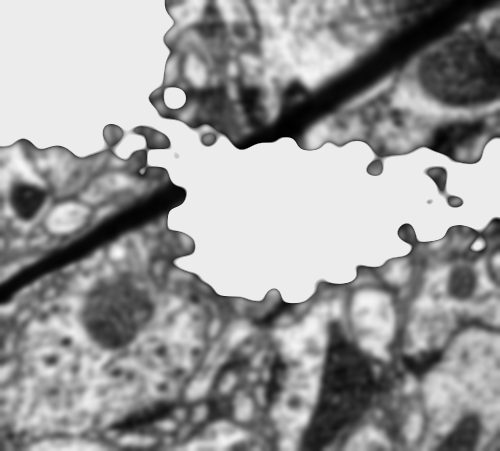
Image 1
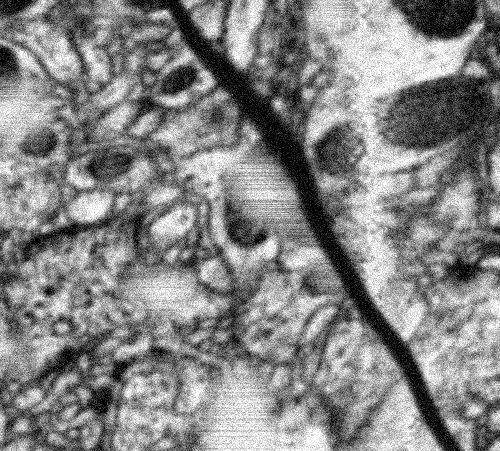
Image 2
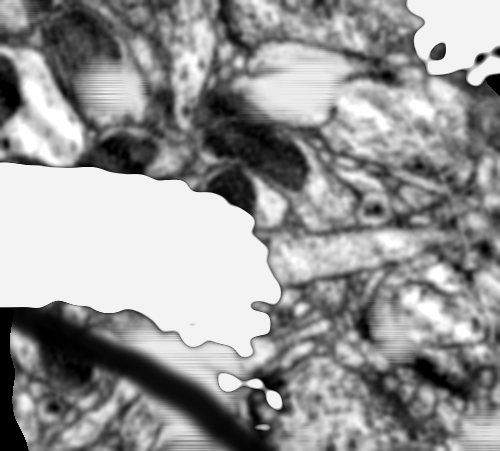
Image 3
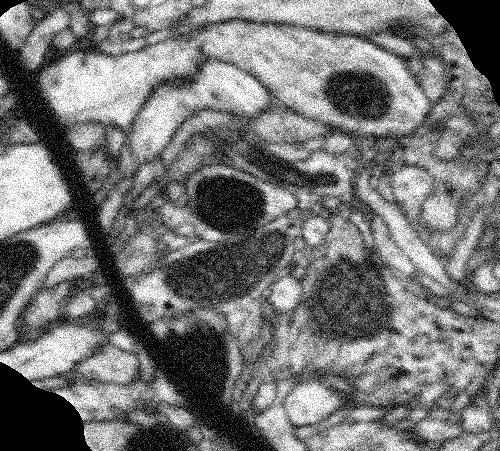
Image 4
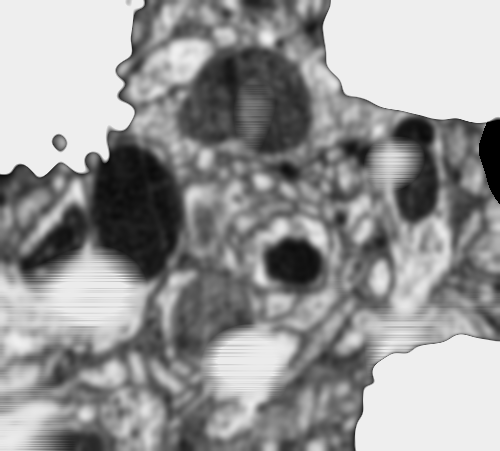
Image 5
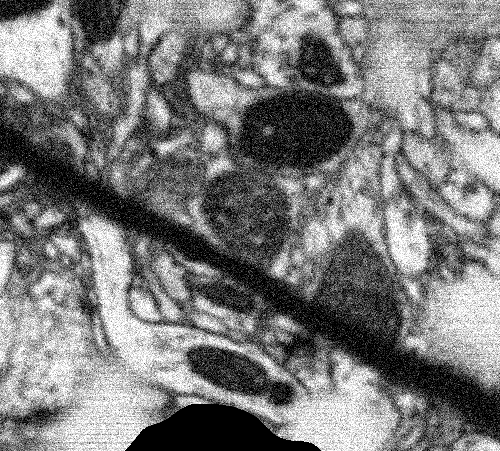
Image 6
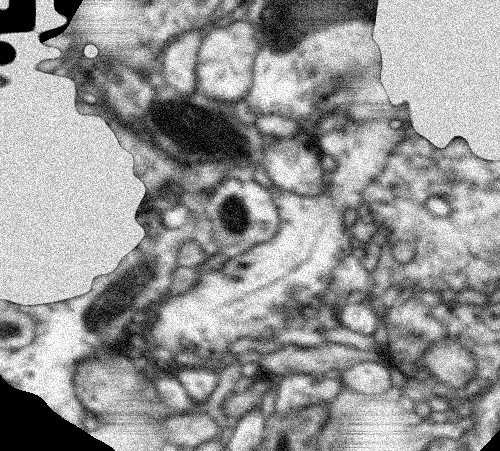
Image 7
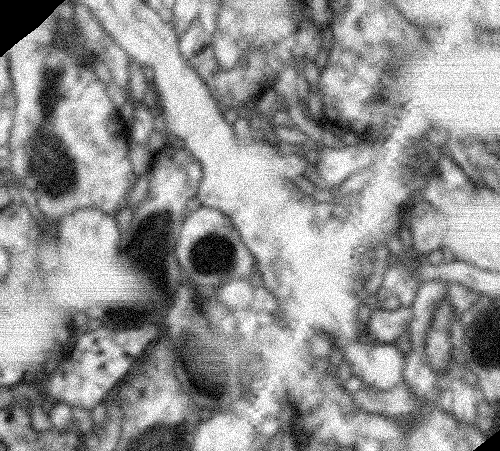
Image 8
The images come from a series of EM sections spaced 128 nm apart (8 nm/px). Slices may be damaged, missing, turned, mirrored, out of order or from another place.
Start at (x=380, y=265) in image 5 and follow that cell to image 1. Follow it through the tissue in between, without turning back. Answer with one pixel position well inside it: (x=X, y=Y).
(x=374, y=316)

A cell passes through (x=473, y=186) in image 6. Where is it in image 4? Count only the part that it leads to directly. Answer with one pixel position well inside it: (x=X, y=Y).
(x=275, y=428)

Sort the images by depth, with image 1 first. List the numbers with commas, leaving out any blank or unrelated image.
1, 7, 8, 3, 2, 4, 6, 5

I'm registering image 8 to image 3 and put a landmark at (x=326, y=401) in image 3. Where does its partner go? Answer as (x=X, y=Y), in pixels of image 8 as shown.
(x=345, y=73)

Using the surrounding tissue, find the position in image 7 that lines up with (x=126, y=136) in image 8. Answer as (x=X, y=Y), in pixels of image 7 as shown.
(x=328, y=90)

